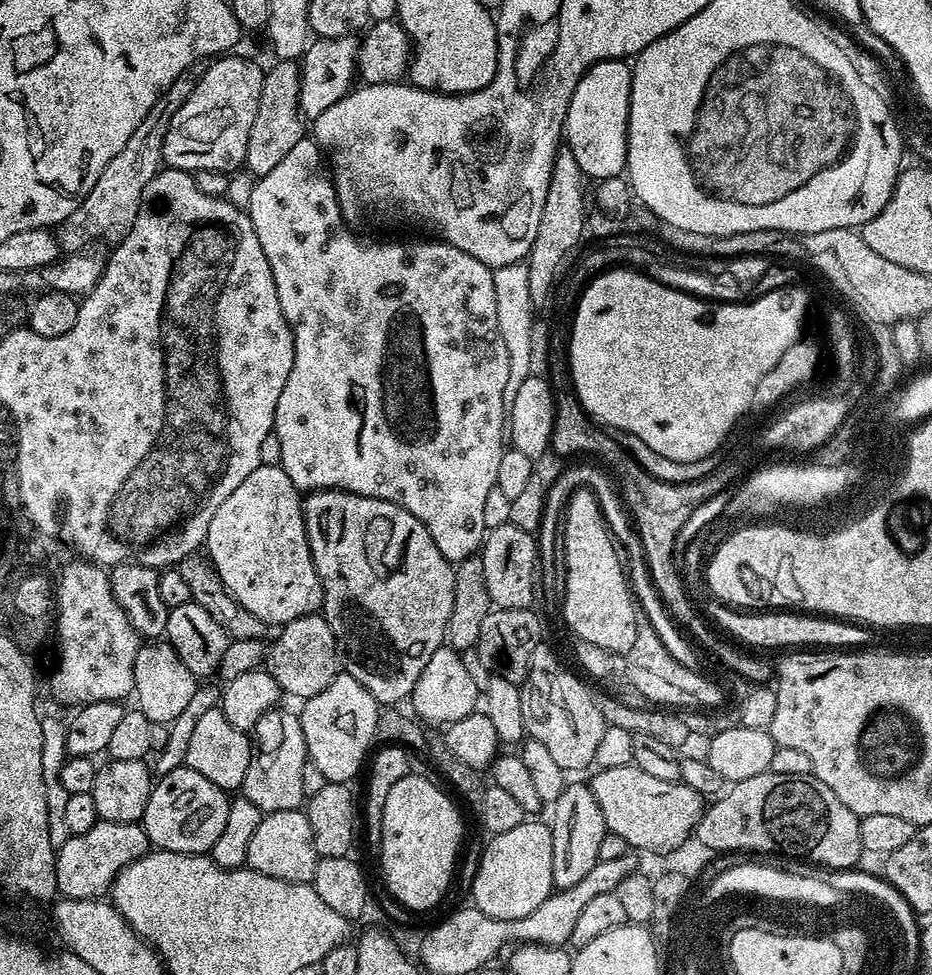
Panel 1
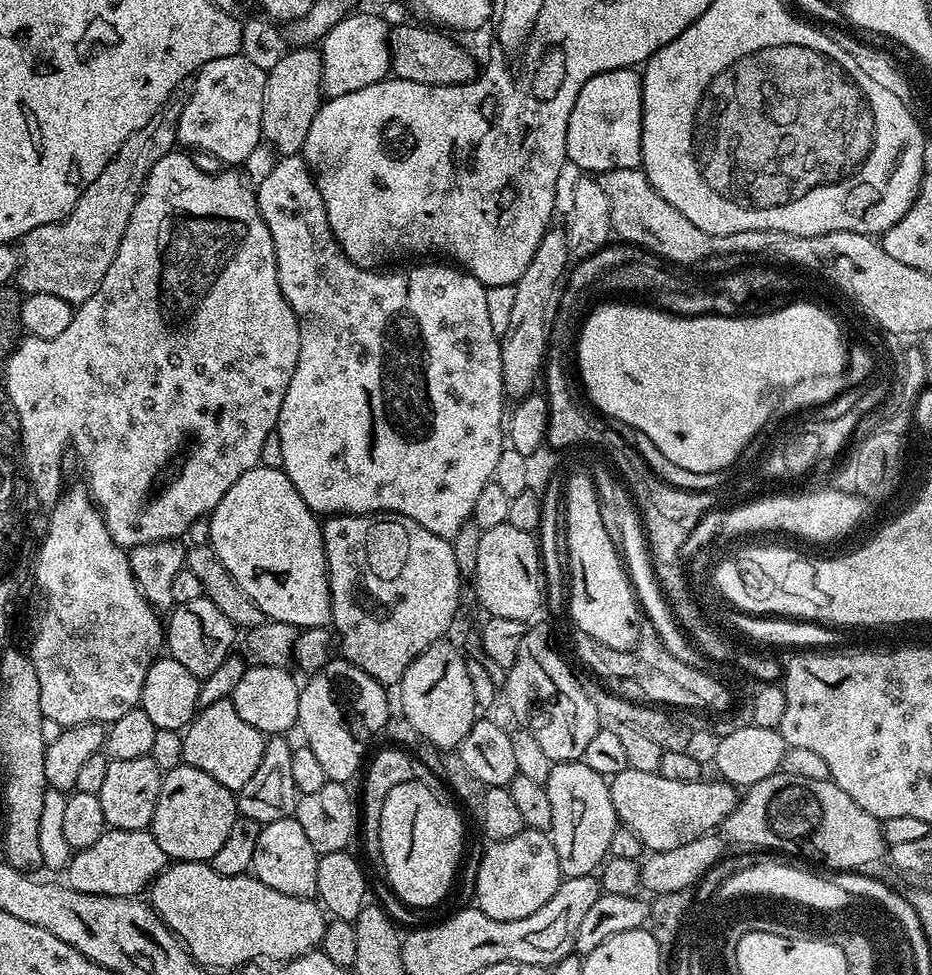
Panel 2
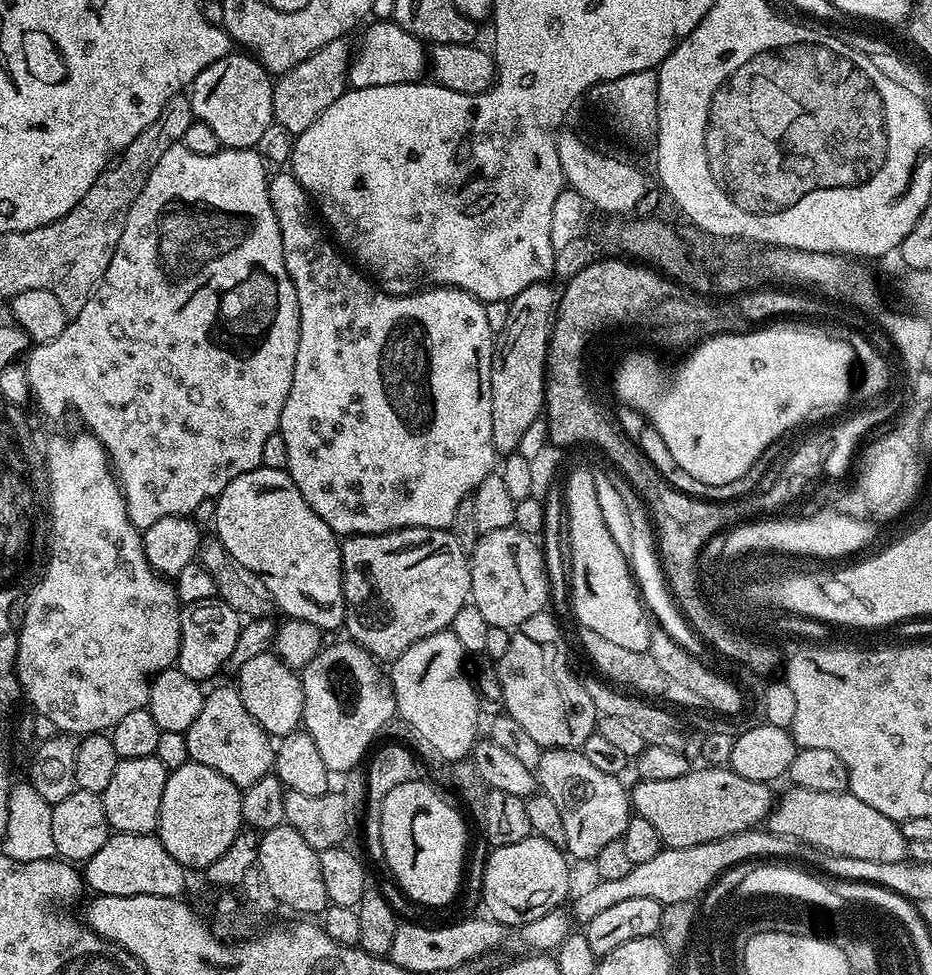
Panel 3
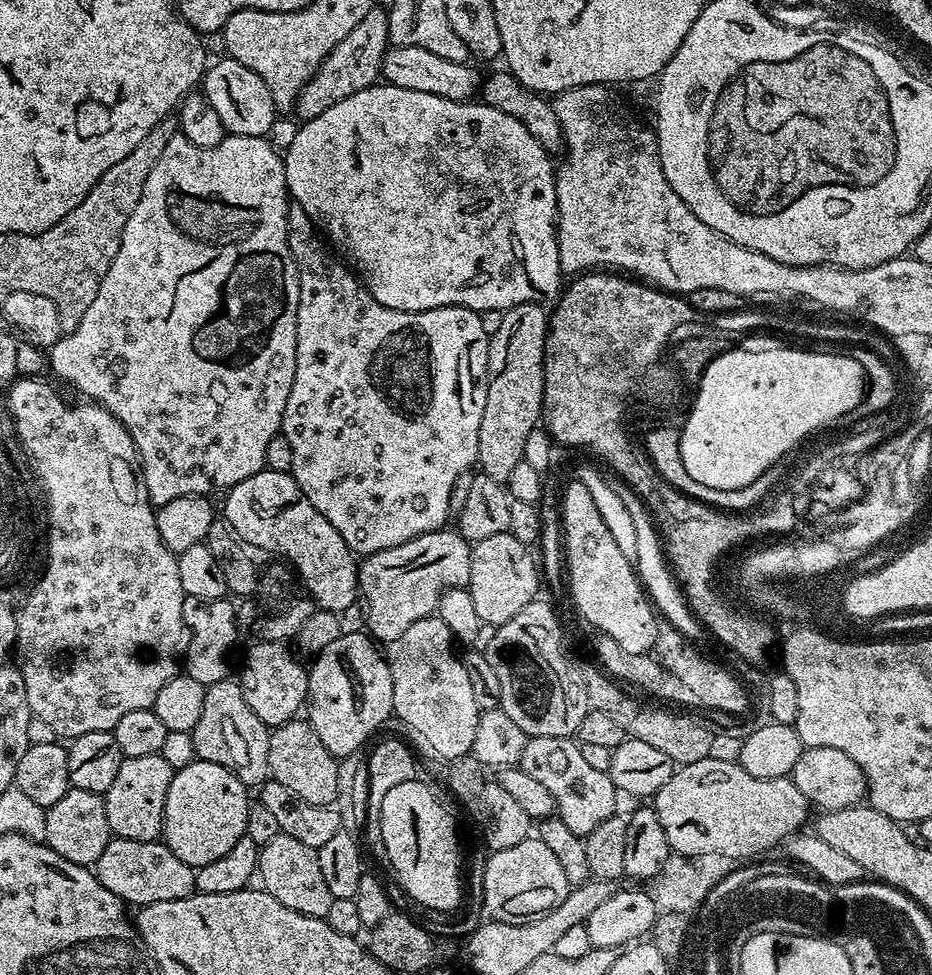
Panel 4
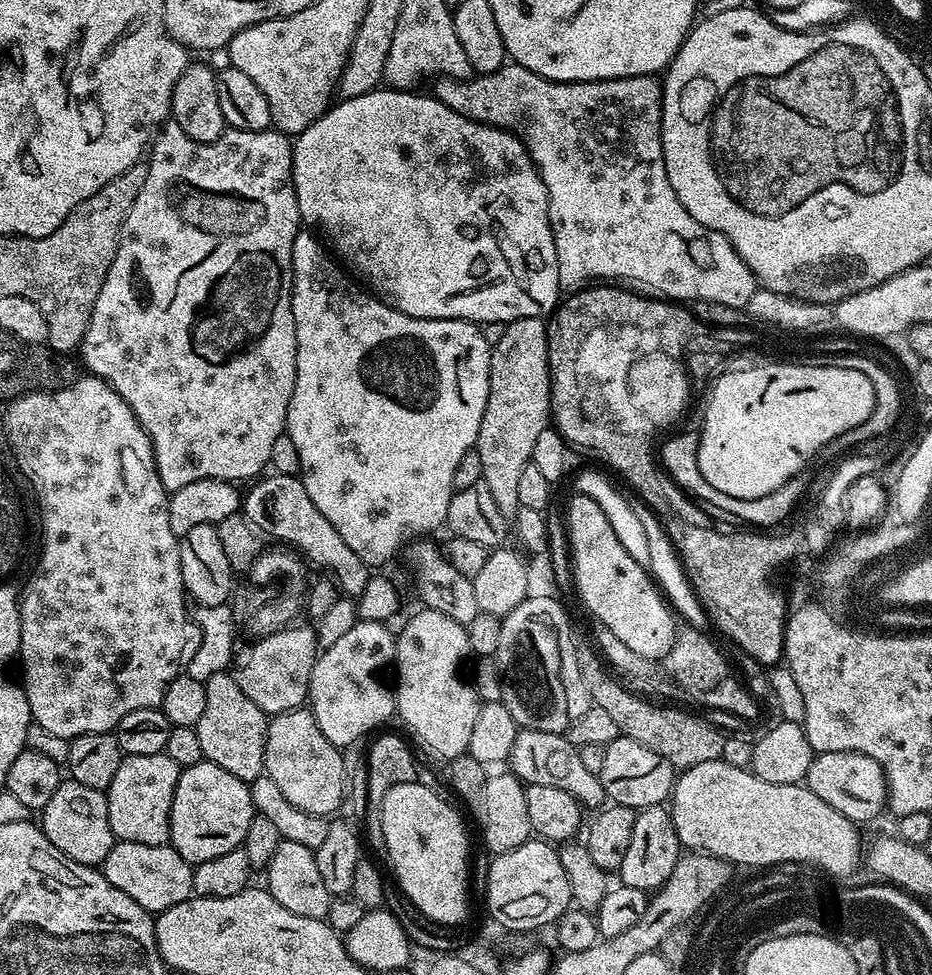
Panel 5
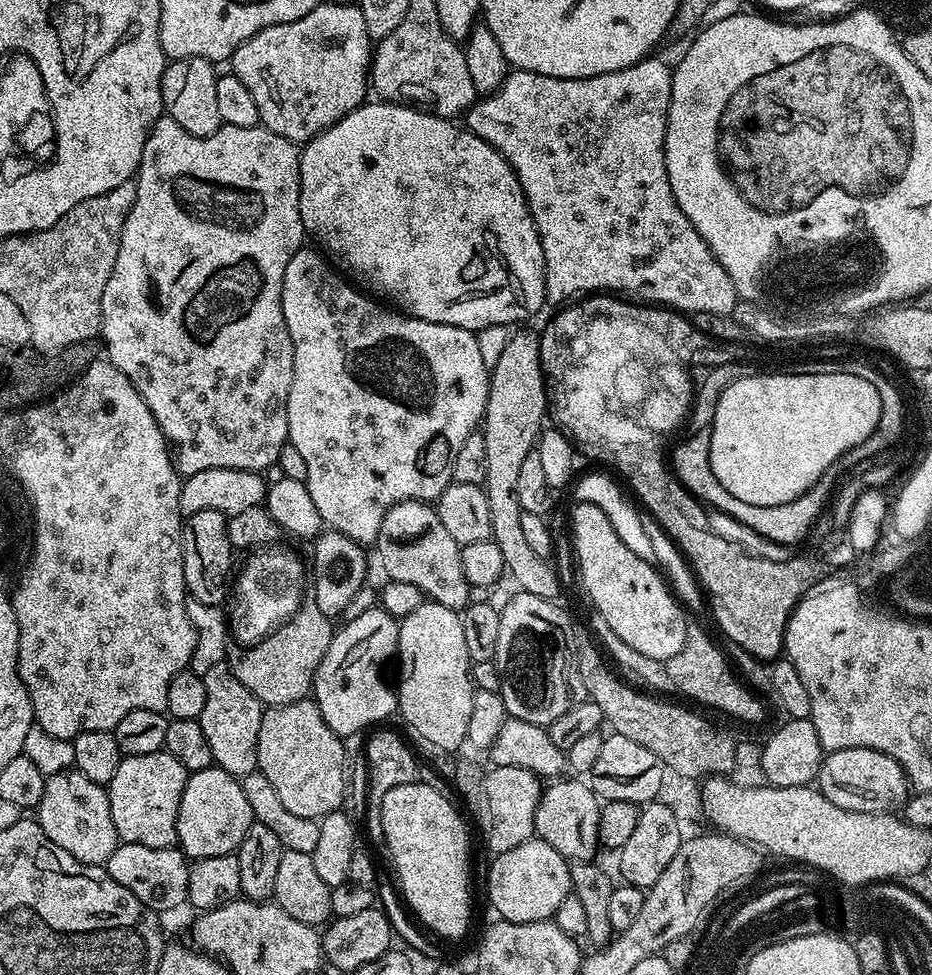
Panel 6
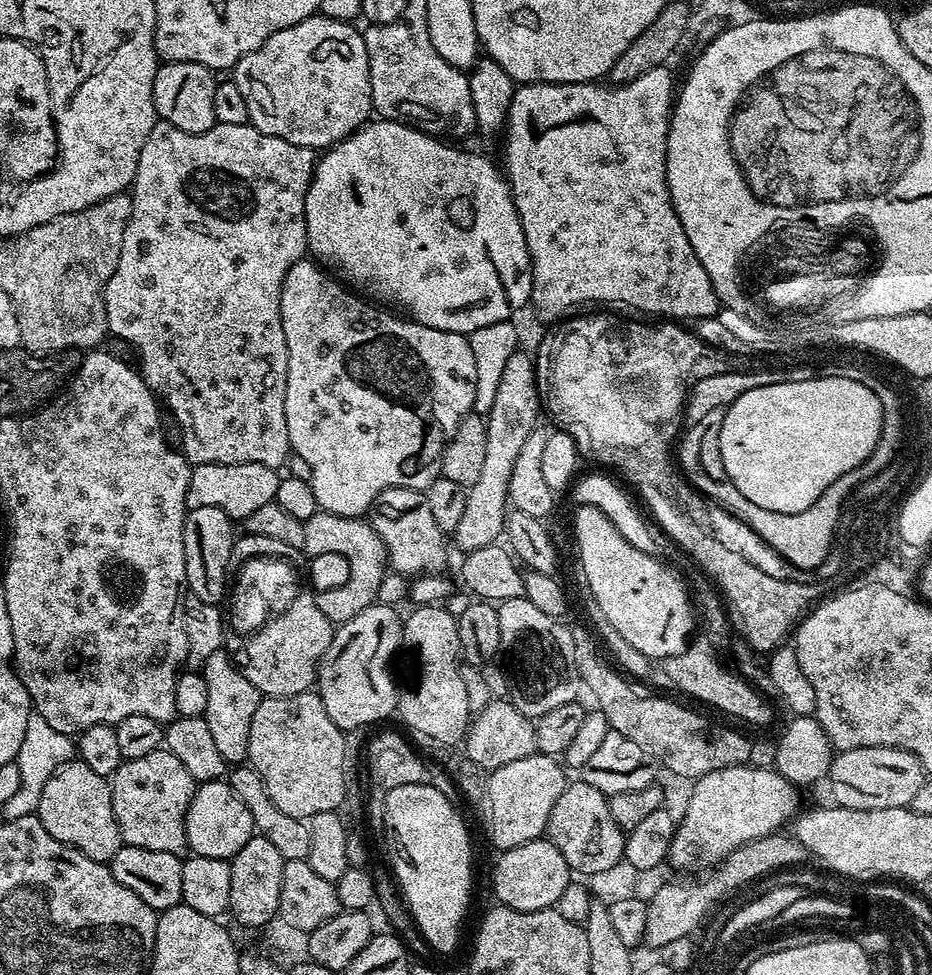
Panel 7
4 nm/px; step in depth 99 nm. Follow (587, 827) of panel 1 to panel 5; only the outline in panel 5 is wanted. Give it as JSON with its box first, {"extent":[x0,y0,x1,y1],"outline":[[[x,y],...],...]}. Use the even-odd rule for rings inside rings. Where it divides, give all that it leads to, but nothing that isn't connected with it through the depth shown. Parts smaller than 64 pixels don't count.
{"extent":[507,728,605,810],"outline":[[[520,728],[514,738],[507,763],[512,775],[524,781],[525,785],[558,786],[558,790],[566,790],[568,794],[575,796],[585,809],[596,810],[605,803],[604,787],[600,784],[599,775],[586,770],[580,750],[568,741],[567,735]]]}

